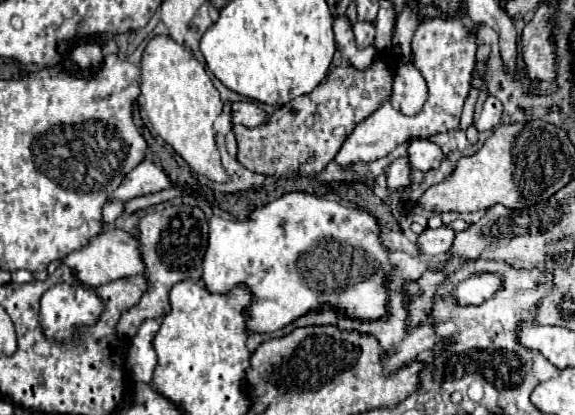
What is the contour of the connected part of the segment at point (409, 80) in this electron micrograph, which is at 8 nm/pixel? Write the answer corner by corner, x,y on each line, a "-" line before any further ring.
413,61
403,63
393,81
393,95
391,105
399,109
403,115
417,115
427,99
427,83
413,65

